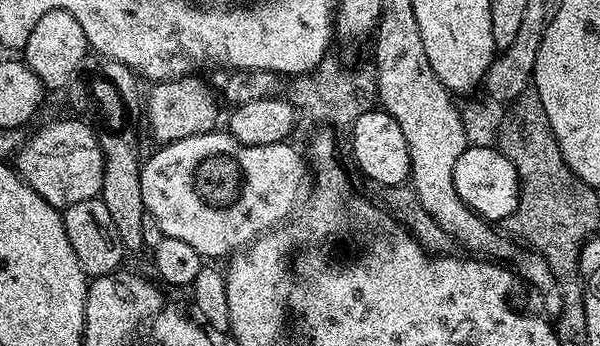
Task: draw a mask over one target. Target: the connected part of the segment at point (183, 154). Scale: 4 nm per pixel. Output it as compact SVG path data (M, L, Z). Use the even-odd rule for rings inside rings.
M214 129L158 146L158 151L144 160L141 169L146 212L159 221L159 229L165 237L187 241L187 245L192 245L206 260L224 260L288 220L285 218L292 213L301 195L301 186L307 183L306 160L291 144L286 141L275 145L243 145L228 130Z

